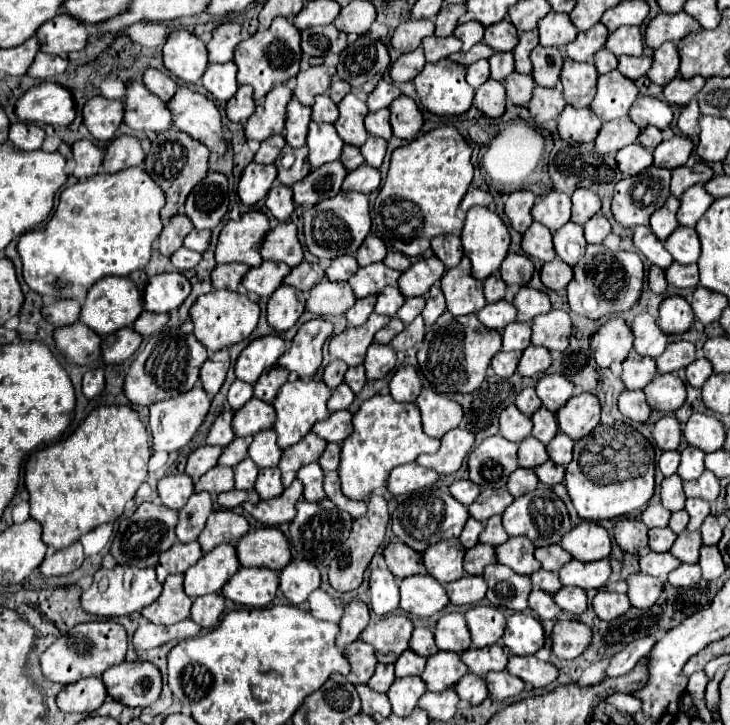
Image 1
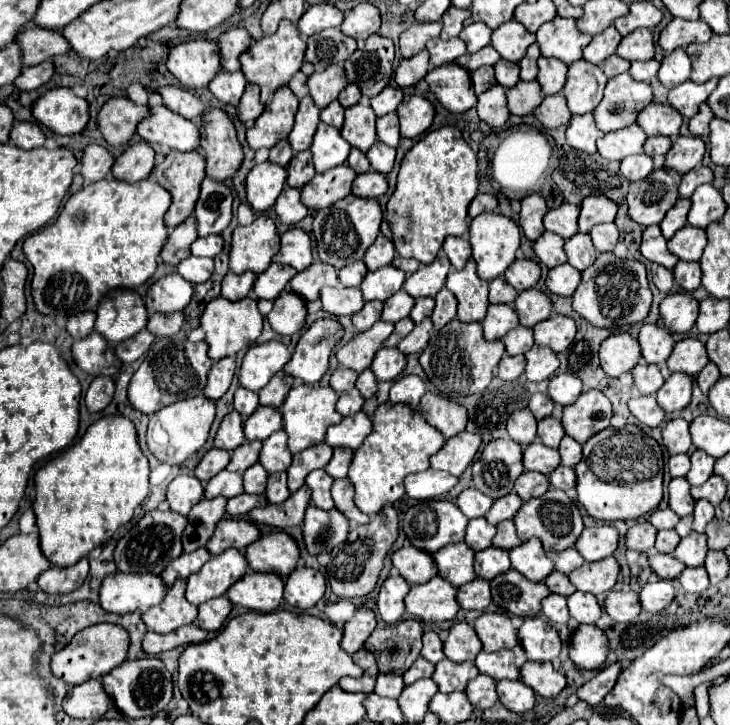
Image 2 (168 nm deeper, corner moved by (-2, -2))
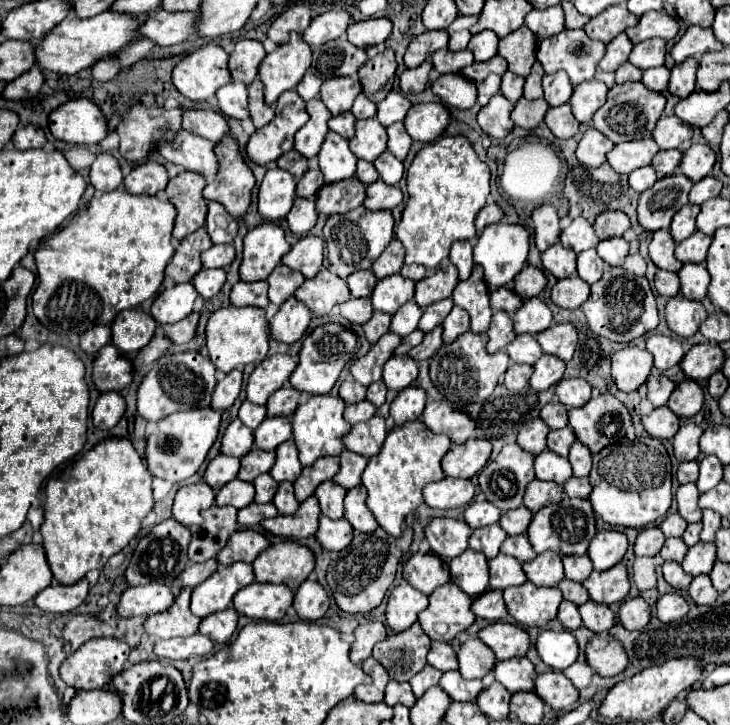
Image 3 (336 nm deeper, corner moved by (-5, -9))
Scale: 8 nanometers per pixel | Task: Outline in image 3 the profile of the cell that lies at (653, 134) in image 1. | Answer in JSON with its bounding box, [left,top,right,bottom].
[651,150,681,176]

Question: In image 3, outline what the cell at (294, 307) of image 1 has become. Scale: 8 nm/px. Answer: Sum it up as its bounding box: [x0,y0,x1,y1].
[269,296,311,344]

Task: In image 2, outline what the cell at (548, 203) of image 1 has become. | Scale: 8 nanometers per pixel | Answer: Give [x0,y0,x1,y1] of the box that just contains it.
[544,203,580,239]

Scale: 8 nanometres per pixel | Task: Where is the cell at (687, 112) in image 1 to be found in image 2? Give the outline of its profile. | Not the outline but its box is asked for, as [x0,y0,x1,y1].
[688,103,714,137]

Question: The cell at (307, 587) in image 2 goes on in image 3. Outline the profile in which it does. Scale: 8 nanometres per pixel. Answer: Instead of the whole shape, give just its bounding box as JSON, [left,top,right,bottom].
[293,580,329,622]

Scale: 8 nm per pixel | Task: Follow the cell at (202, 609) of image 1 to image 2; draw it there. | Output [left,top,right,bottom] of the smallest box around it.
[194,597,232,631]

